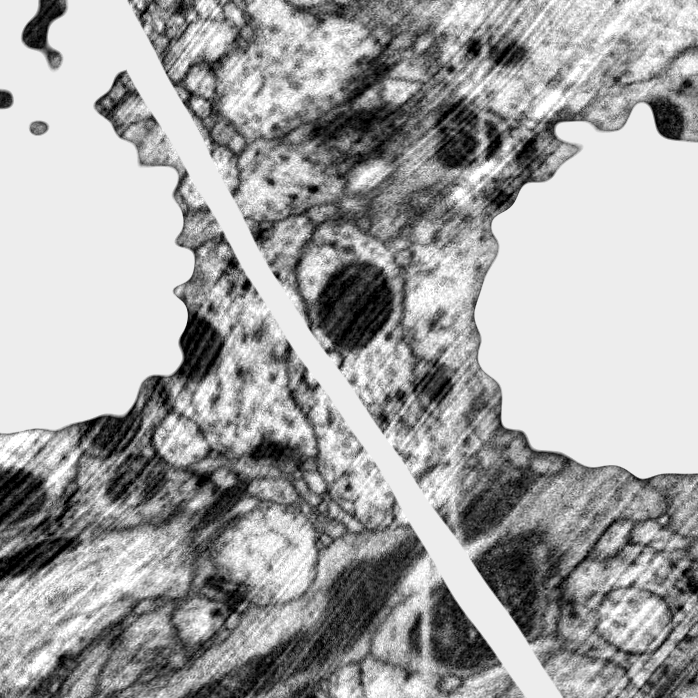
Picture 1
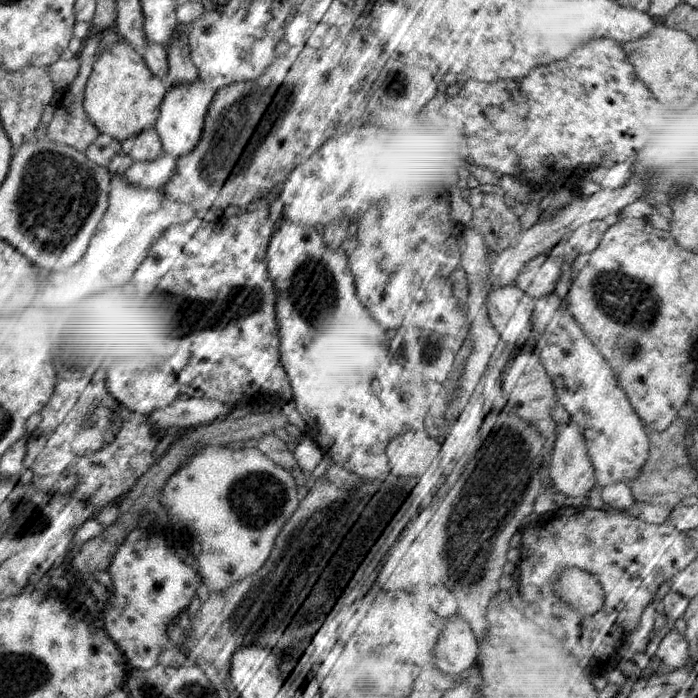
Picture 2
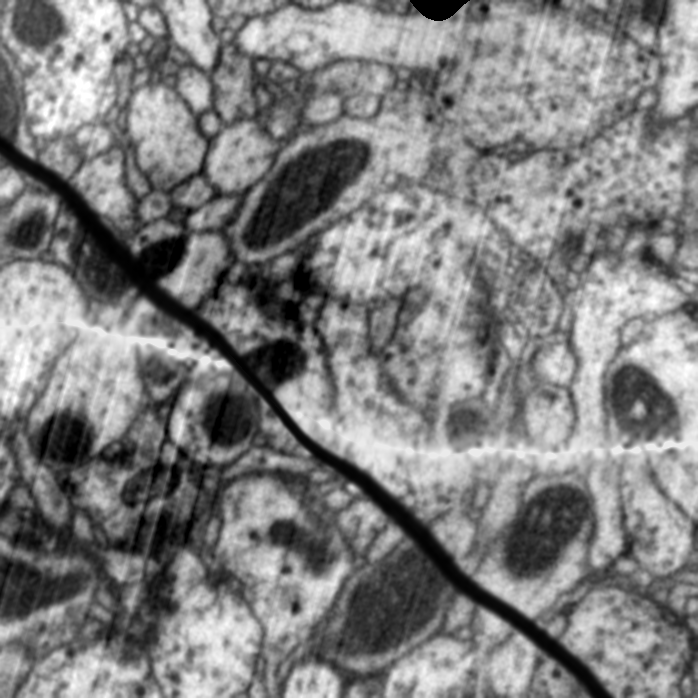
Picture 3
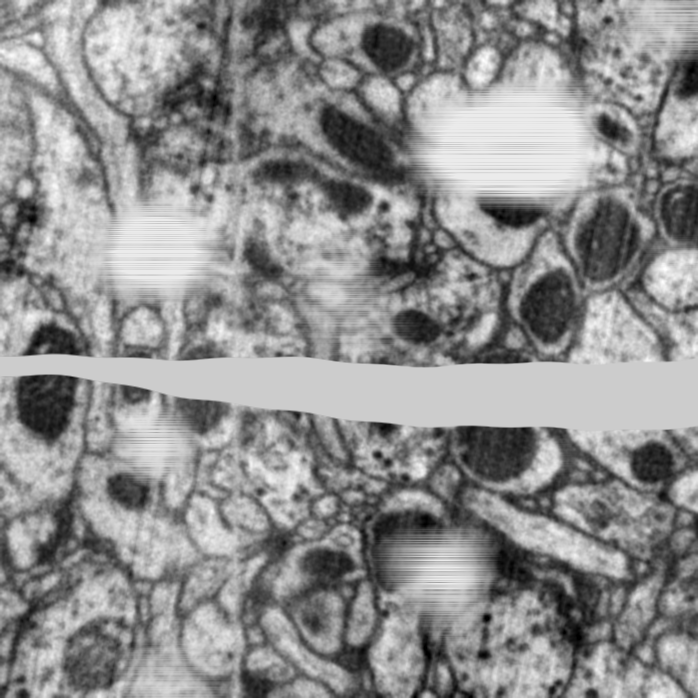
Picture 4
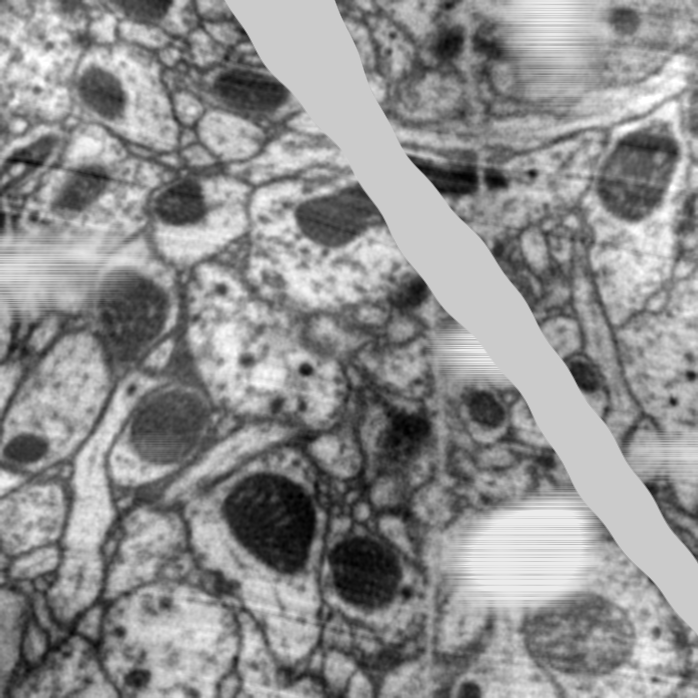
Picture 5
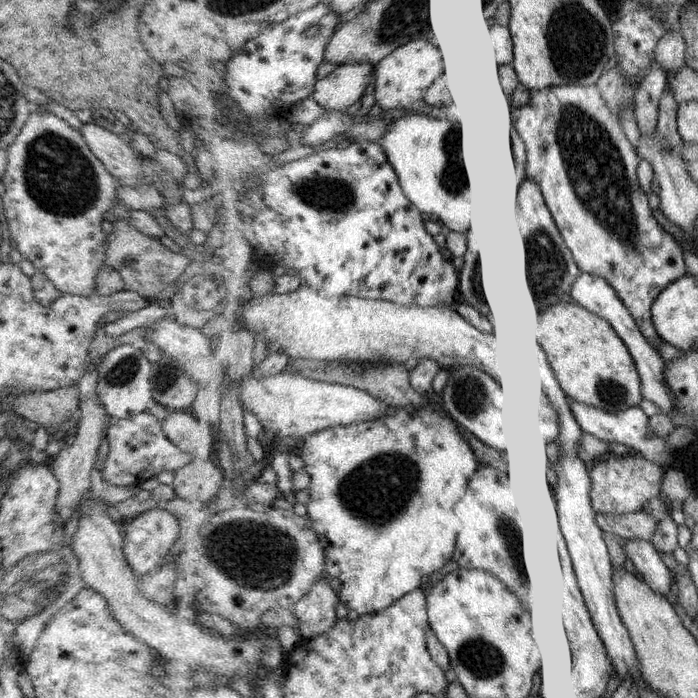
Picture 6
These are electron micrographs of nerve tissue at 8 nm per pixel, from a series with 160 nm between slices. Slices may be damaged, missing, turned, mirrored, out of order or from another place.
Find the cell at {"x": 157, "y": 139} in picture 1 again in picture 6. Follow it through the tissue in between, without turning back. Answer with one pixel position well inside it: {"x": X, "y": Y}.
{"x": 552, "y": 31}

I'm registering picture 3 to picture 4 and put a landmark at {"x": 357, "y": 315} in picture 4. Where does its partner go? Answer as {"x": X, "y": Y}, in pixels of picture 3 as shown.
{"x": 327, "y": 355}

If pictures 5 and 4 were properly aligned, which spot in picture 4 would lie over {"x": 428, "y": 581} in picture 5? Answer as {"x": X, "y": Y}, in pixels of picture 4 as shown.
{"x": 240, "y": 571}

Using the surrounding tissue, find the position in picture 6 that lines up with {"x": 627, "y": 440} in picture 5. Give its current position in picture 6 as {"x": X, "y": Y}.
{"x": 86, "y": 425}

